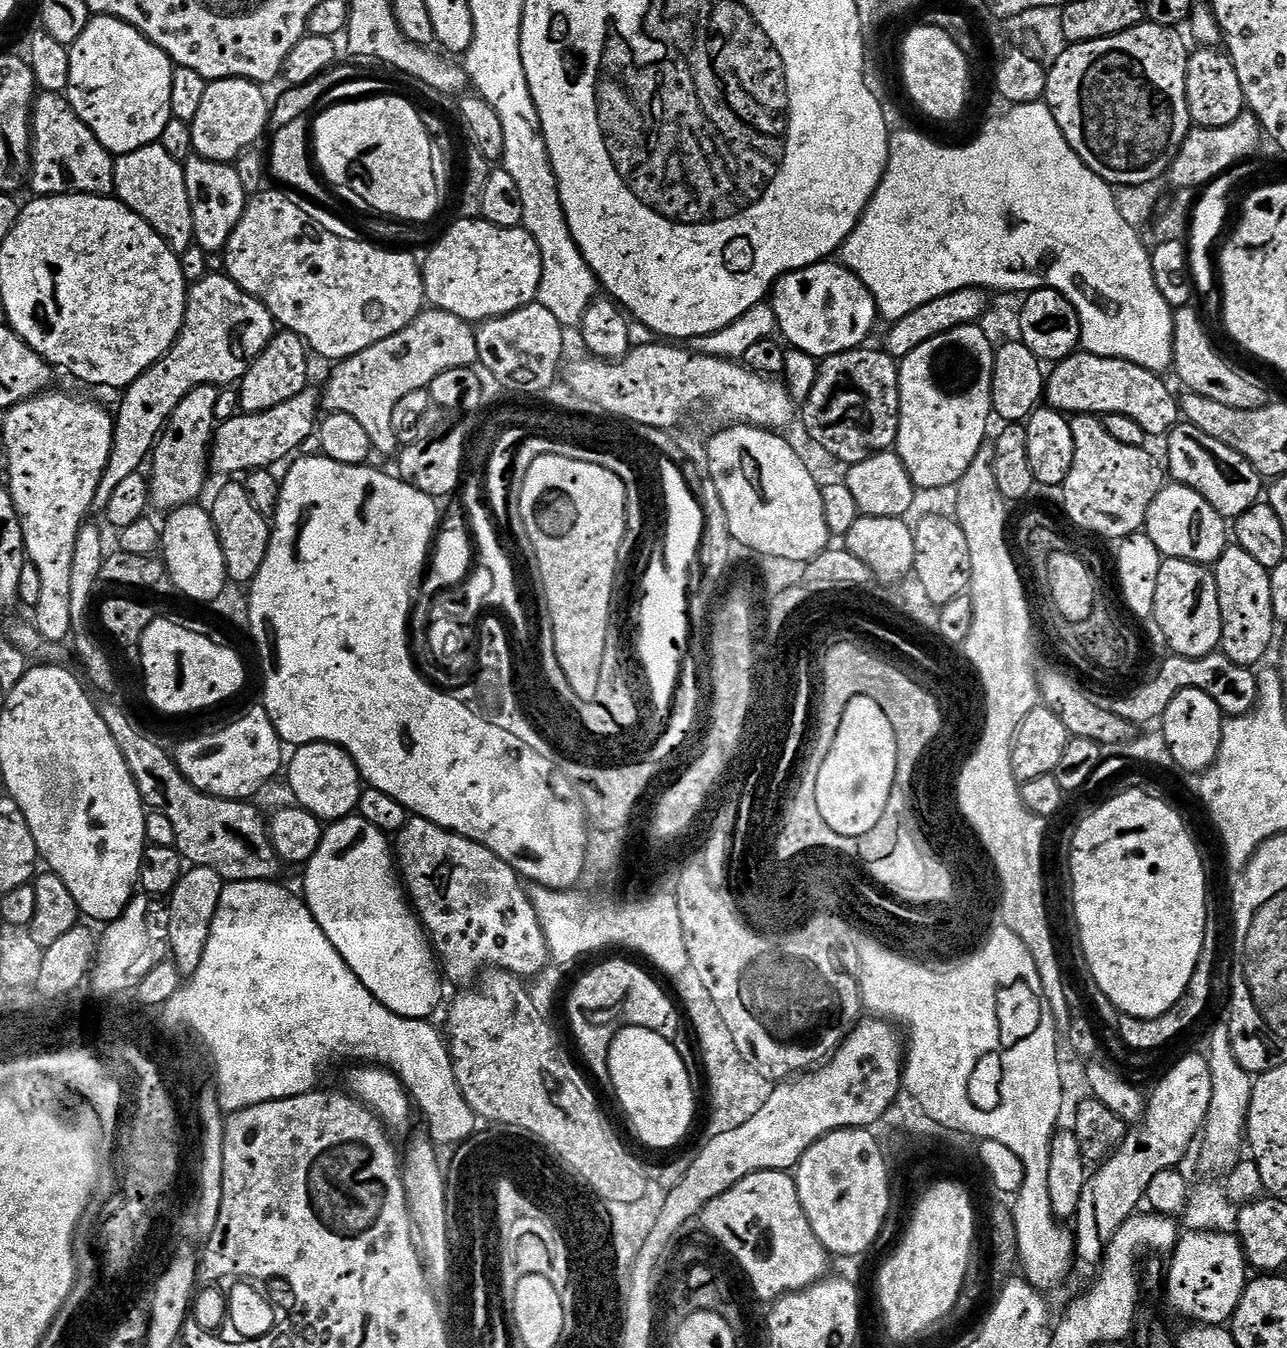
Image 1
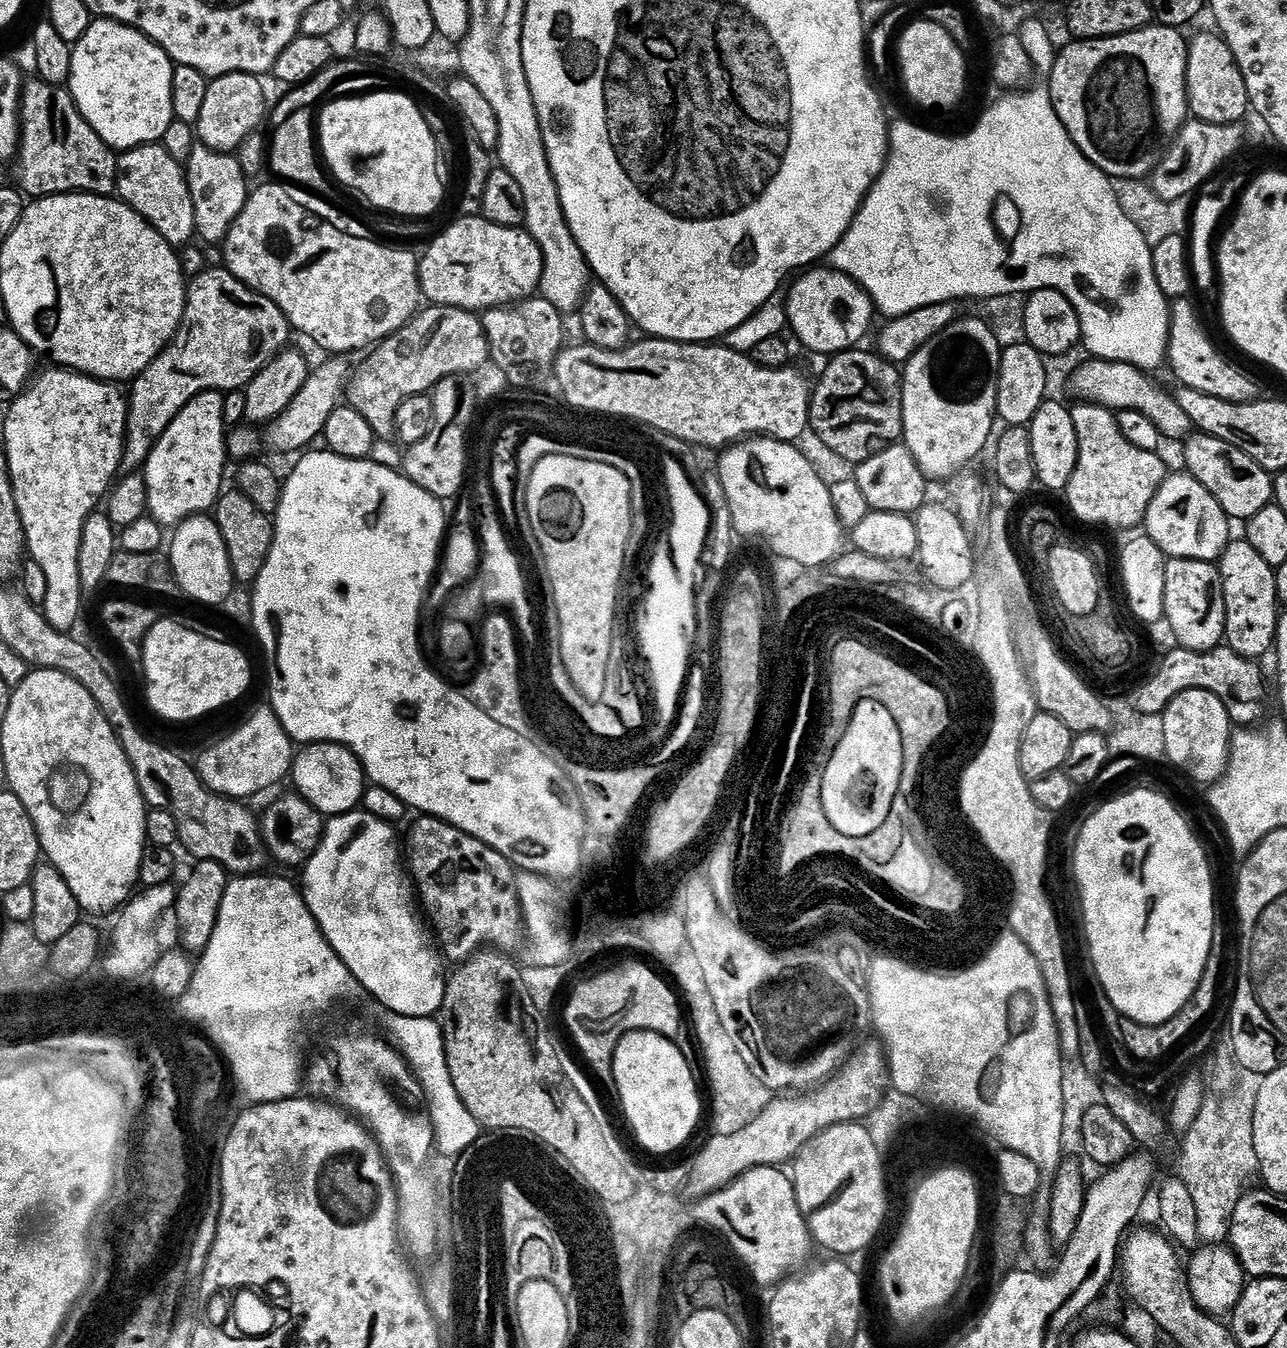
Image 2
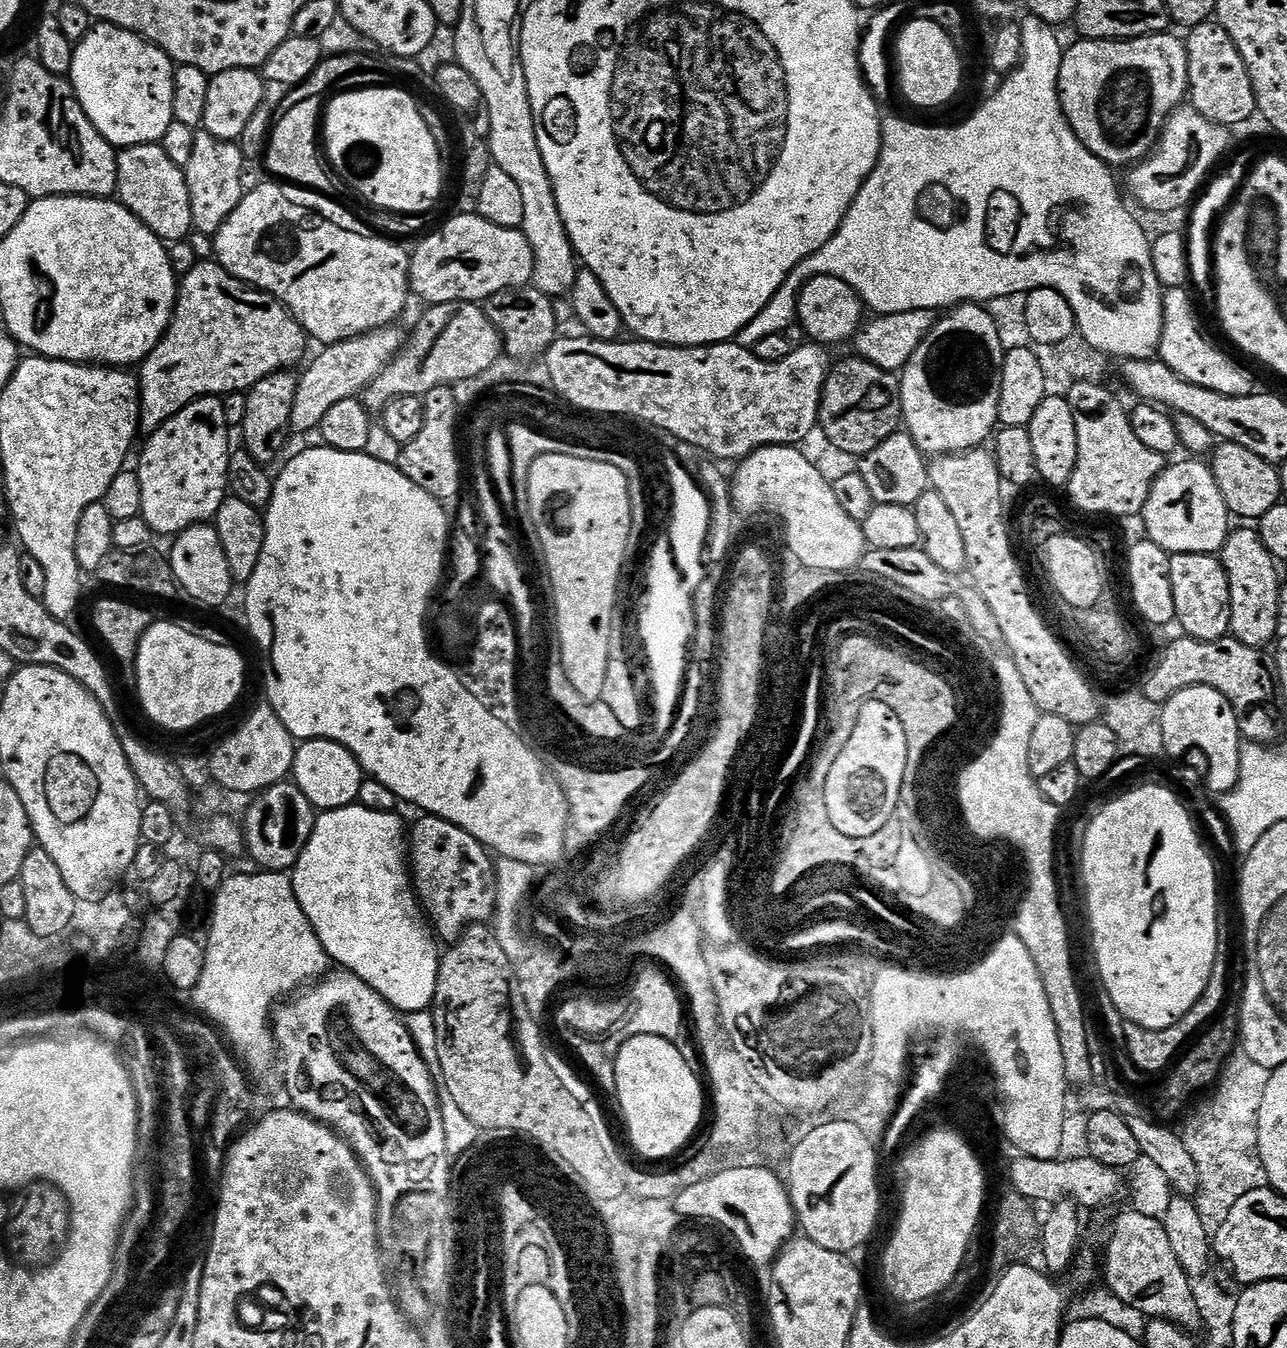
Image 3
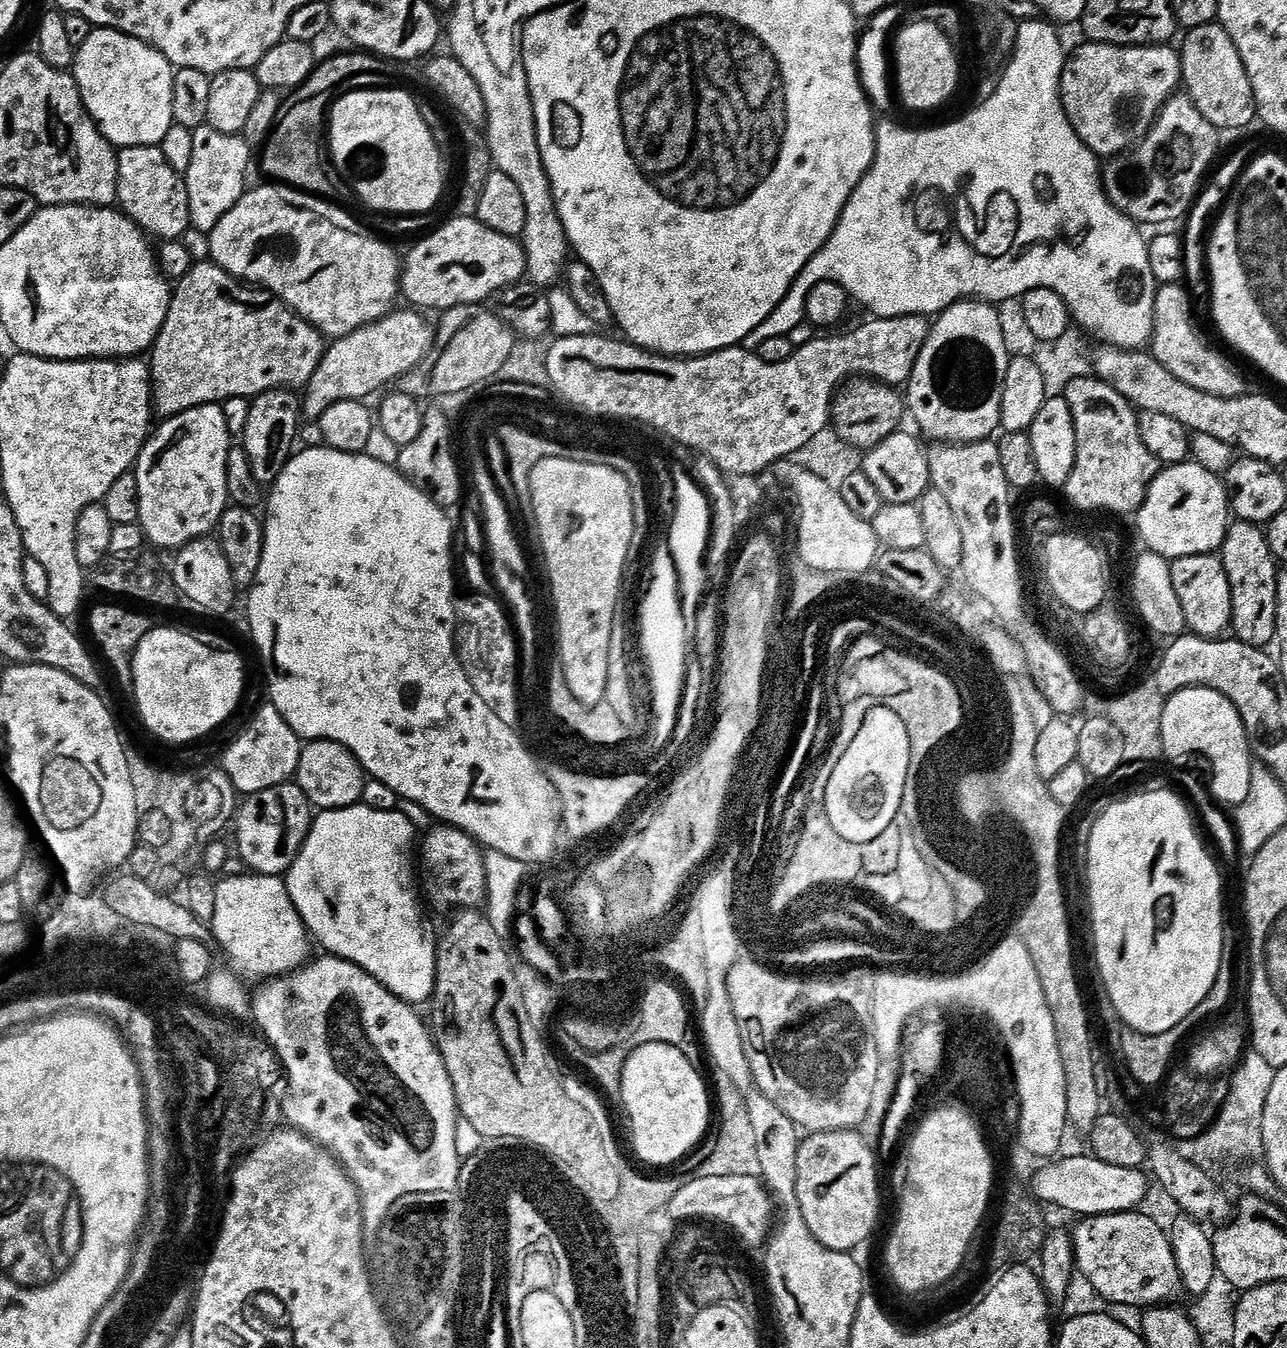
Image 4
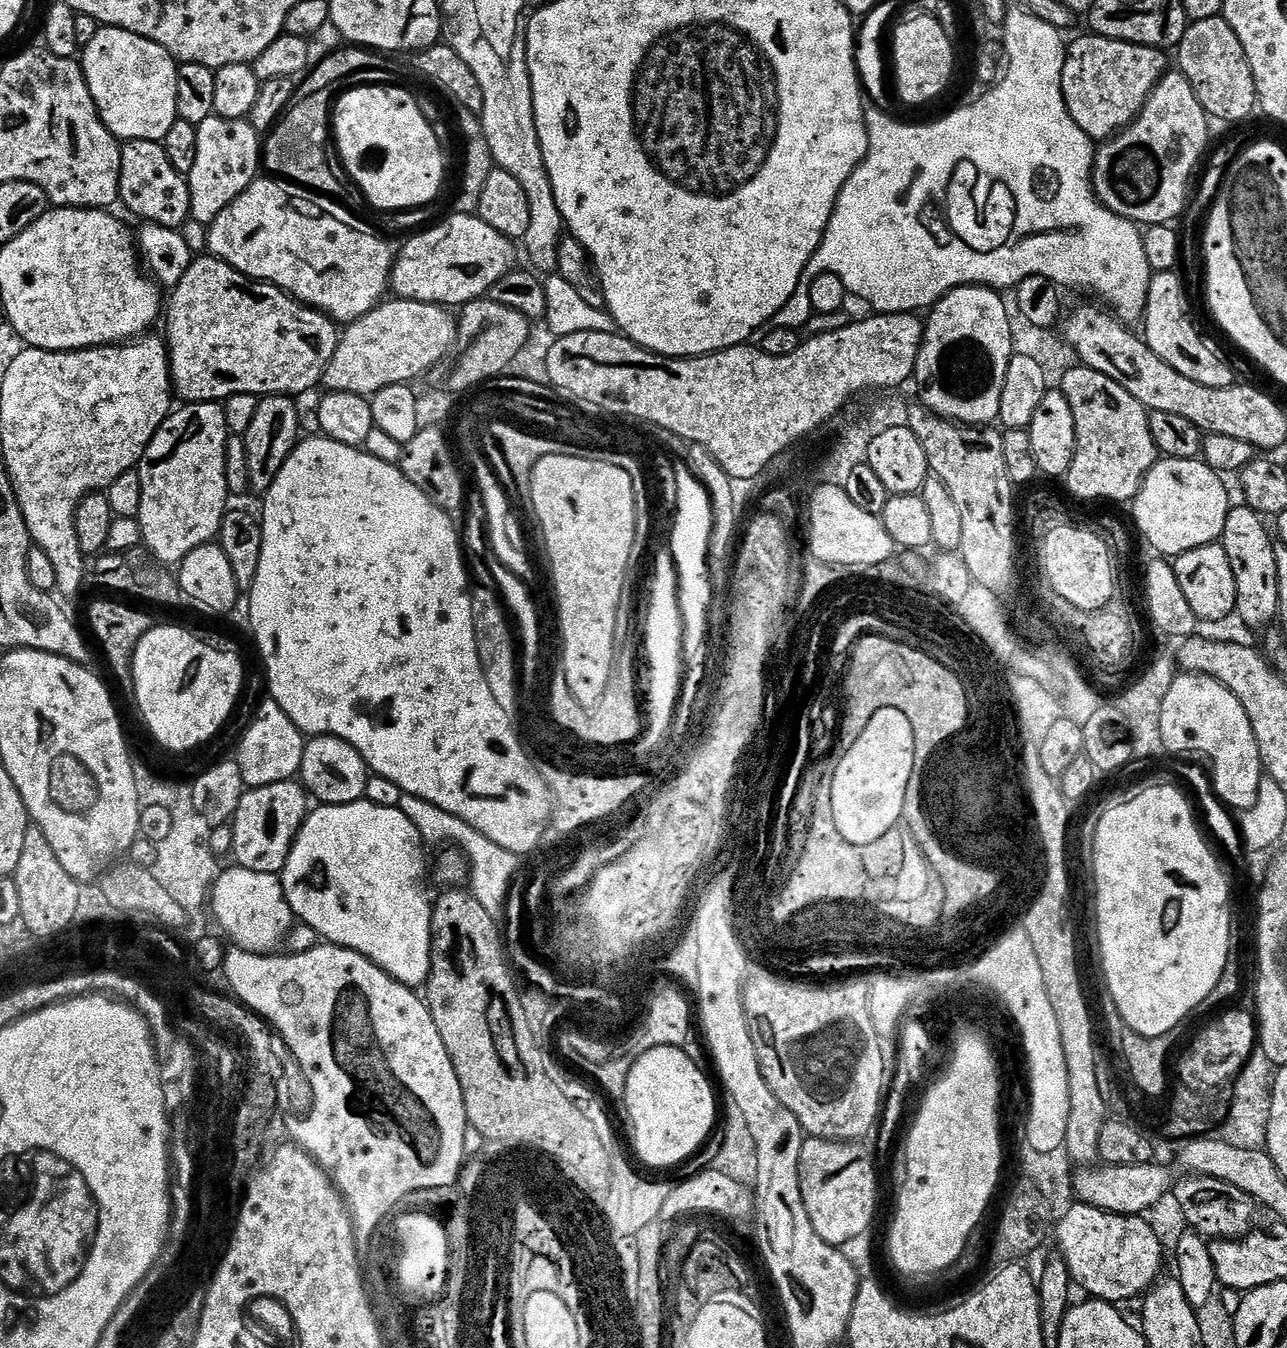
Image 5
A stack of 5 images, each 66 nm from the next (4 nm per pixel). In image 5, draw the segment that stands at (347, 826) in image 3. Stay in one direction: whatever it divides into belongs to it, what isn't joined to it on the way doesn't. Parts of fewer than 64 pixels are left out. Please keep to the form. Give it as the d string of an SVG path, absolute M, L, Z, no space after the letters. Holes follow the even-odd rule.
M367 802L358 804L345 804L343 806L316 806L304 817L304 825L296 835L294 846L290 850L290 858L286 862L282 879L284 893L292 907L293 917L314 929L320 938L329 944L337 944L340 948L349 948L373 960L379 968L402 982L408 988L419 989L427 985L428 975L432 969L432 906L433 901L428 900L428 888L424 879L430 876L430 860L424 857L426 845L418 834L418 826L406 818L399 808L379 808Z

